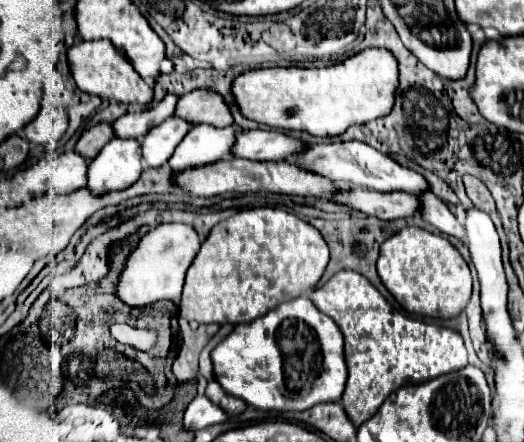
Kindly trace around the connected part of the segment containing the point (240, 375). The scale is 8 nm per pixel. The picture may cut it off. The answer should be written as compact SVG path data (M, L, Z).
M302 295L284 305L278 305L278 309L272 309L272 313L266 313L256 321L236 325L234 331L212 351L214 377L226 393L246 401L256 409L306 411L312 405L338 401L342 397L348 377L342 345L342 333L338 325L328 315L320 313L306 295Z

